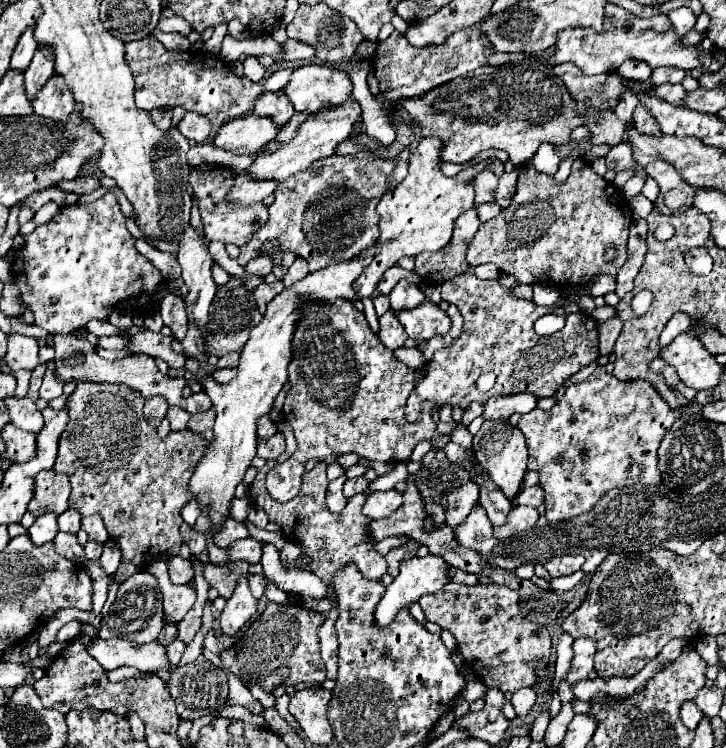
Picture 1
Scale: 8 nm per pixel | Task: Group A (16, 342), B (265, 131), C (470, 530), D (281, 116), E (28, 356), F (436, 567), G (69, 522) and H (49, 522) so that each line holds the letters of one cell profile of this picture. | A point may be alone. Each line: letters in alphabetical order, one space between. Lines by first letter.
A E
B
C
D
F
G
H

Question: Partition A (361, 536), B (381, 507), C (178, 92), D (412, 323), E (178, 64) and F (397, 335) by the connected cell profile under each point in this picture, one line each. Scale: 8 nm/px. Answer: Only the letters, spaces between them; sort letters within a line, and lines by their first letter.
A
B
C E
D
F

